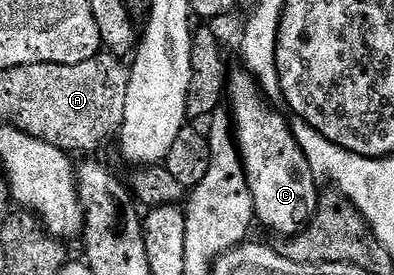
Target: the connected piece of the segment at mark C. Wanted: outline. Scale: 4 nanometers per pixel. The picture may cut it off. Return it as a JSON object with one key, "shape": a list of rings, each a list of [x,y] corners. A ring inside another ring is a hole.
{"shape":[[[245,69],[228,79],[228,107],[233,116],[233,134],[246,171],[247,183],[255,203],[257,222],[281,237],[298,235],[318,212],[319,180],[308,165],[300,145],[294,140],[291,124],[269,107],[258,80]]]}

